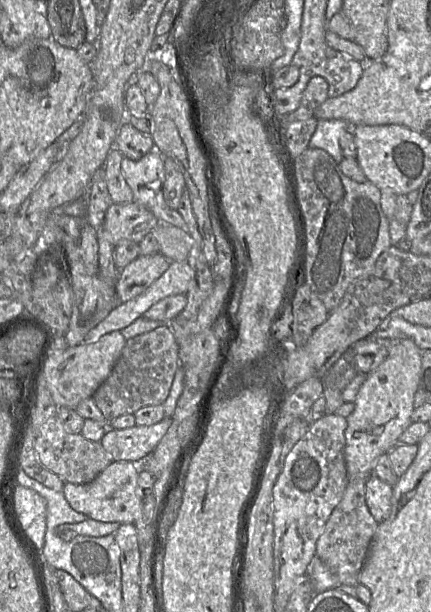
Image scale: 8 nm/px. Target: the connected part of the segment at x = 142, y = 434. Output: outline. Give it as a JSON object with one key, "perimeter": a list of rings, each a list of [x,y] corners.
{"perimeter":[[[171,418],[151,426],[109,429],[100,443],[113,461],[143,462],[156,448],[172,424]]]}

